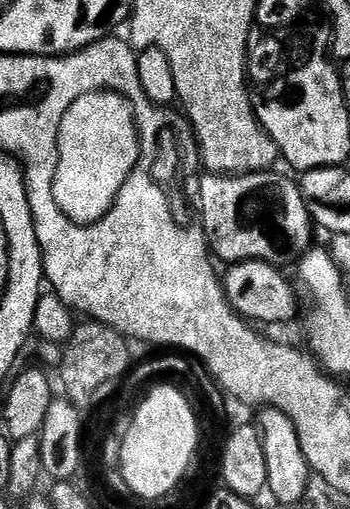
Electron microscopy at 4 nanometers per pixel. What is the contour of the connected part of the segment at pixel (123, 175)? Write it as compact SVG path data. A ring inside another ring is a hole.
M112 90L79 97L62 117L53 196L65 216L81 226L99 222L119 196L125 180L140 165L139 125L130 99Z

